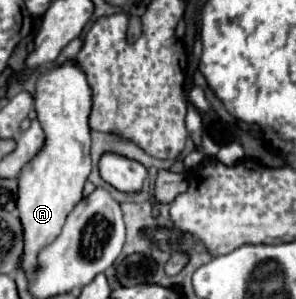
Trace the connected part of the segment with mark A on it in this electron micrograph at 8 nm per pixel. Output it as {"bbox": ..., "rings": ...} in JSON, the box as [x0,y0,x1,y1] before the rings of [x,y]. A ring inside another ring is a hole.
{"bbox":[17,61,91,275],"rings":[[[73,61],[55,67],[45,75],[39,75],[35,109],[47,139],[41,153],[23,167],[17,179],[17,211],[23,225],[23,255],[19,267],[27,275],[33,275],[39,269],[39,251],[61,233],[65,217],[83,197],[83,183],[91,173],[91,139],[87,123],[89,107],[91,91],[85,83],[85,73],[75,67]]]}

